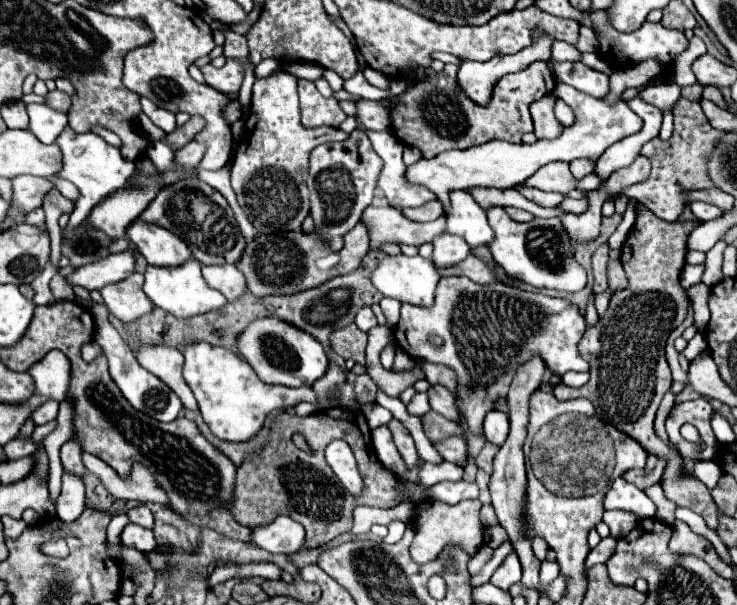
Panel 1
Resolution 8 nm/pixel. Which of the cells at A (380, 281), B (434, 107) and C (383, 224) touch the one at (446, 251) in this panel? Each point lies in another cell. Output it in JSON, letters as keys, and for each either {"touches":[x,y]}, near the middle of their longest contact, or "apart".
{"A":{"touches":[434,264]},"B":"apart","C":{"touches":[438,236]}}

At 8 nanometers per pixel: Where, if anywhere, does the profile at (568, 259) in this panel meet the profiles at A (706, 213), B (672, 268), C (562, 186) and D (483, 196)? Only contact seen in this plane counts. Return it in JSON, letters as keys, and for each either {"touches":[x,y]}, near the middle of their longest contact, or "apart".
{"A":"apart","B":"apart","C":"apart","D":{"touches":[546,217]}}

